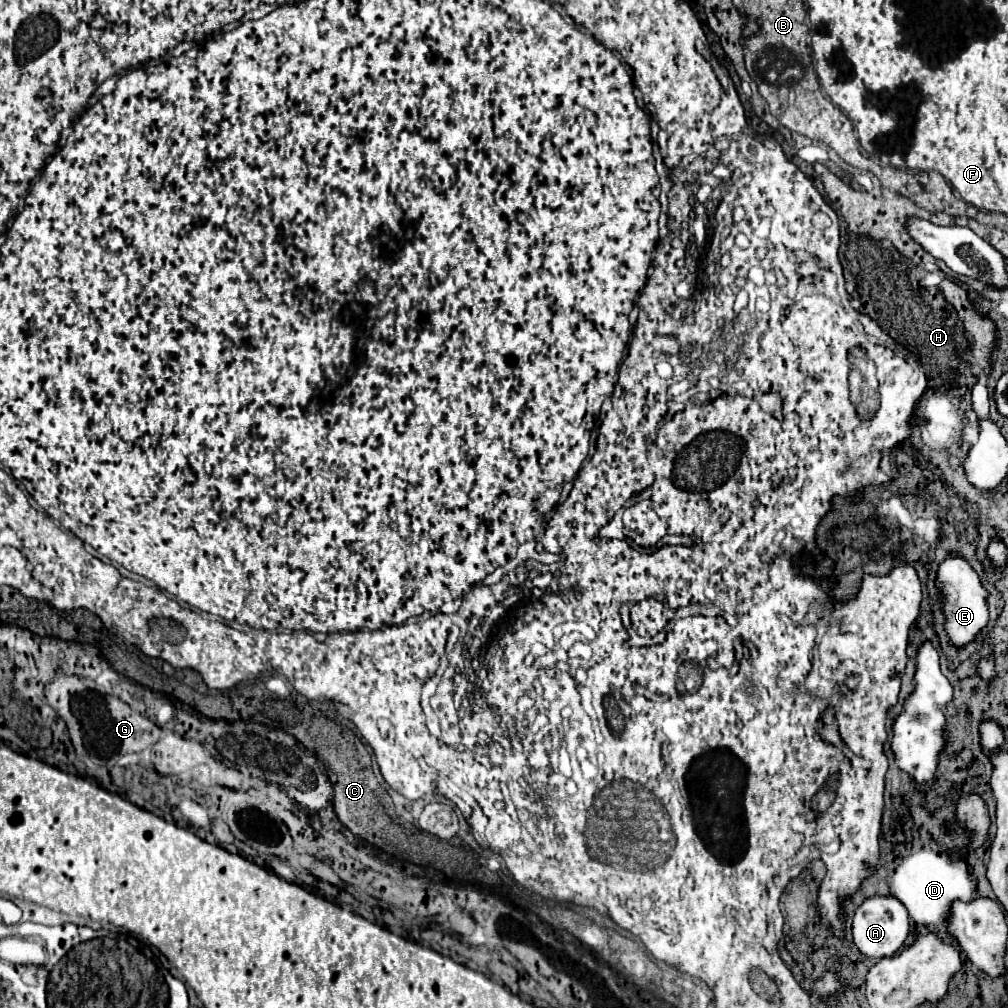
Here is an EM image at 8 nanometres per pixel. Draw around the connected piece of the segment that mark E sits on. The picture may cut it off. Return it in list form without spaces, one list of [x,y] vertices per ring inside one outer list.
[[[948,553],[946,559],[938,565],[936,571],[936,587],[942,591],[942,613],[944,613],[944,631],[952,647],[962,649],[976,641],[976,635],[988,625],[988,591],[980,581],[980,575],[970,567],[970,563],[956,555]]]

